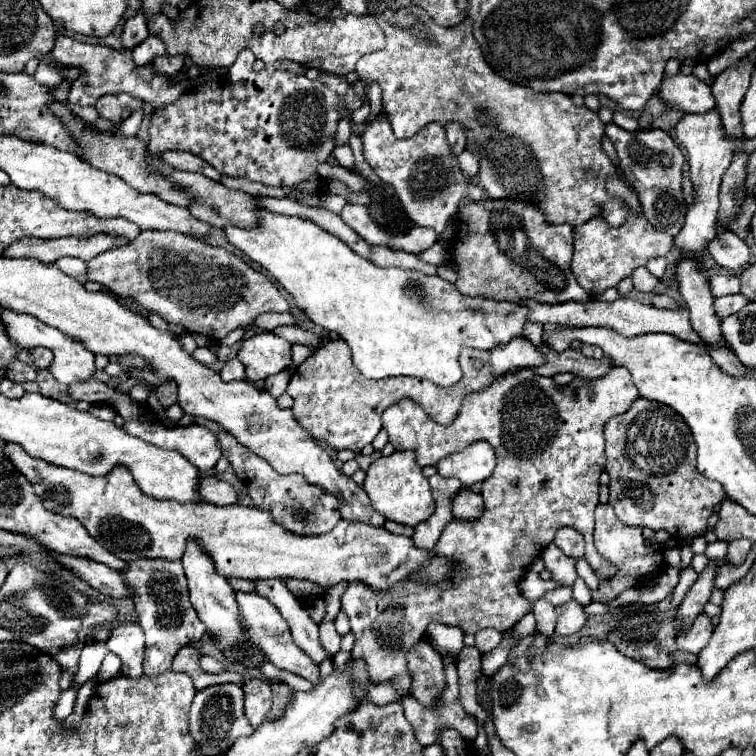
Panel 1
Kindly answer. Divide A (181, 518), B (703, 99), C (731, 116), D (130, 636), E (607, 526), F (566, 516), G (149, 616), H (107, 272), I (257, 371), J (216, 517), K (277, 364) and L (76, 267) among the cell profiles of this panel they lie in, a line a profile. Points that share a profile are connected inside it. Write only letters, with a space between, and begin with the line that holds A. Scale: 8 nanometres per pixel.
A J
B
C
D
E
F
G
H
I K
L

